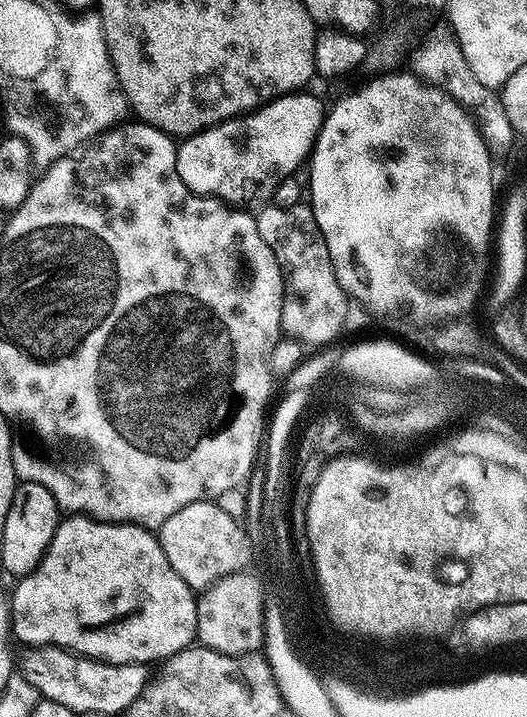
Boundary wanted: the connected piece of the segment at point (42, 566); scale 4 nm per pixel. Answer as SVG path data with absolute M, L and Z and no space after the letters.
M72 514L61 519L58 530L38 566L29 576L21 576L15 581L16 589L10 595L10 632L21 640L21 645L33 648L64 648L67 652L75 652L78 656L88 656L91 660L102 660L105 664L147 664L152 660L166 662L171 656L177 656L183 648L193 647L196 640L198 614L196 613L197 593L186 581L174 574L174 566L166 562L166 554L162 550L159 539L149 529L140 528L136 524L105 524L93 520L91 516Z

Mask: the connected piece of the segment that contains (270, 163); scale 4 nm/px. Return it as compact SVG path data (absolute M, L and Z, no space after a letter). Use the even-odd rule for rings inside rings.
M308 90L278 96L267 104L260 105L253 112L234 116L221 124L211 124L187 137L179 145L176 169L180 171L182 182L186 182L186 186L200 196L212 196L215 200L222 200L233 206L252 206L248 204L254 203L255 200L267 201L280 182L289 179L295 173L292 171L309 159L315 134L319 131L321 114L322 107L320 108L319 102Z

